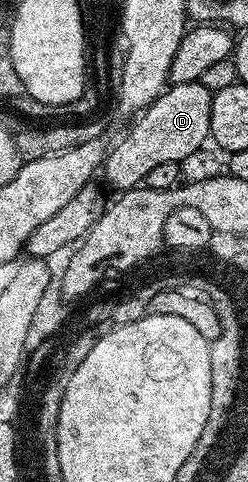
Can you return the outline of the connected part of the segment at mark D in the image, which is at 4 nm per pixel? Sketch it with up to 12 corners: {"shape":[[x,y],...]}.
{"shape":[[167,88],[106,157],[118,191],[210,137],[212,94]]}

